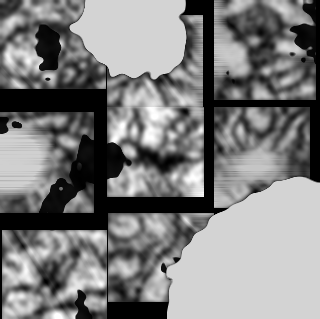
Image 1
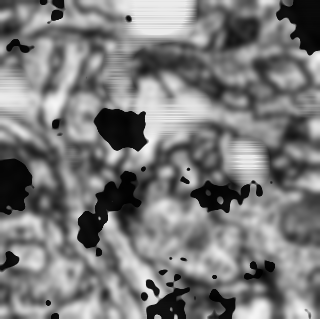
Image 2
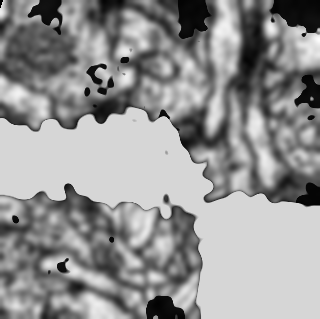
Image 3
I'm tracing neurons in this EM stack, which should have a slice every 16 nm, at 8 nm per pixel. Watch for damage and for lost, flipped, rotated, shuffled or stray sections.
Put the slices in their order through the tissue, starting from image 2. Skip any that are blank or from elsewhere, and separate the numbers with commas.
2, 3, 1

